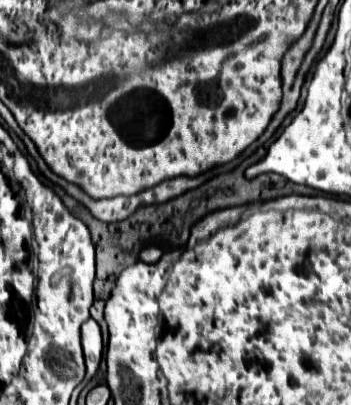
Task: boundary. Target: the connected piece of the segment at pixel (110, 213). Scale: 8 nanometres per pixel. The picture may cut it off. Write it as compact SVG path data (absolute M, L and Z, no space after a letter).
M156 187L146 189L132 197L112 197L112 199L90 199L86 195L86 209L92 213L92 217L104 221L104 223L116 223L128 219L140 205L152 205L156 203Z

